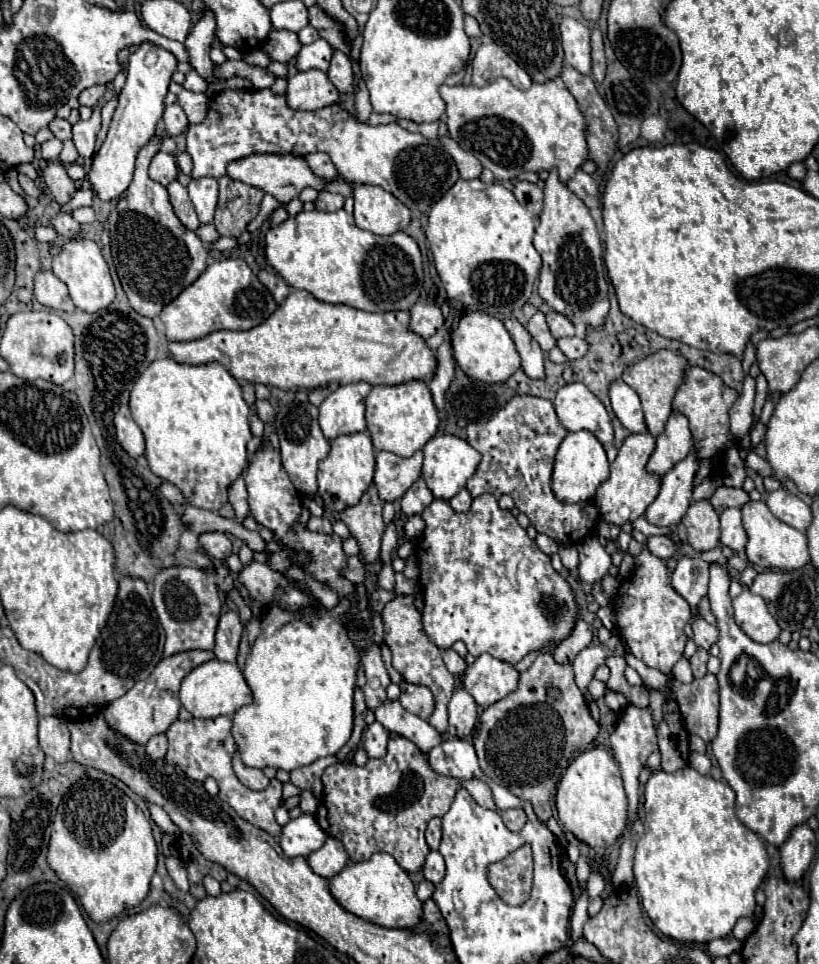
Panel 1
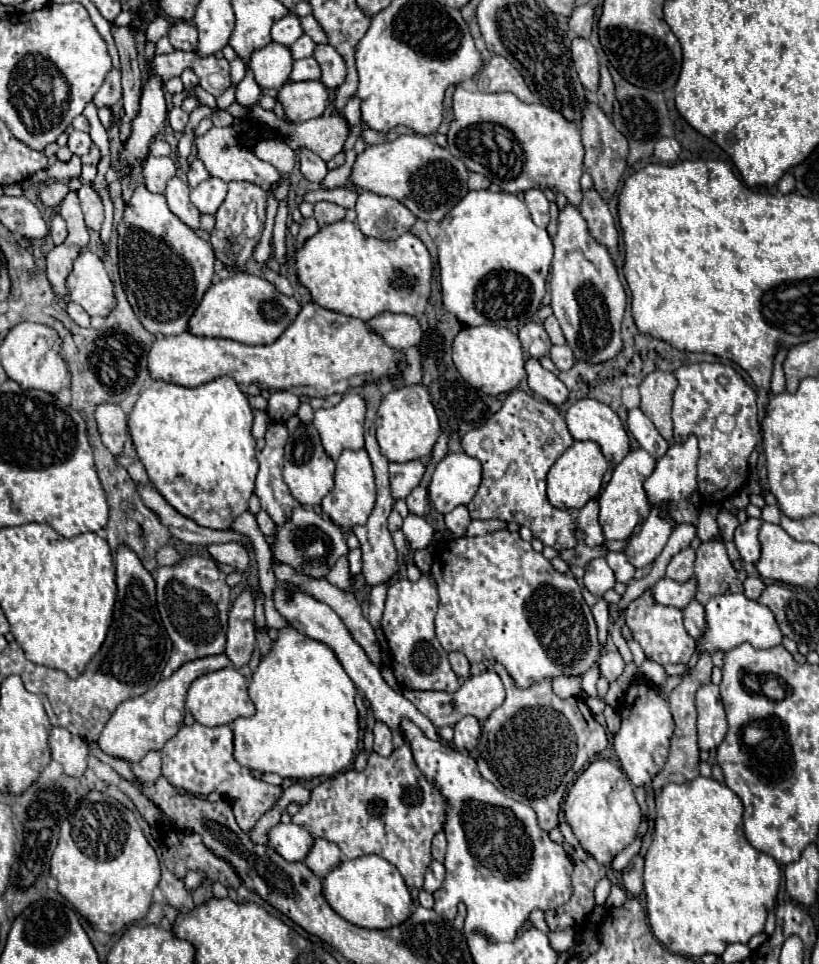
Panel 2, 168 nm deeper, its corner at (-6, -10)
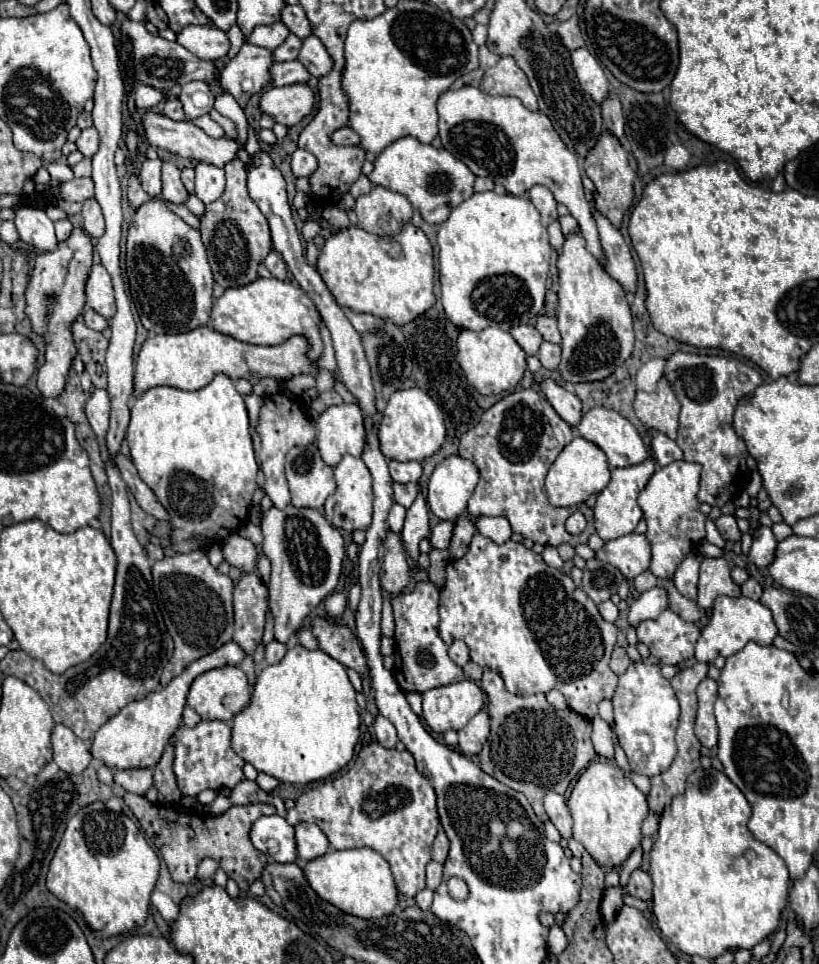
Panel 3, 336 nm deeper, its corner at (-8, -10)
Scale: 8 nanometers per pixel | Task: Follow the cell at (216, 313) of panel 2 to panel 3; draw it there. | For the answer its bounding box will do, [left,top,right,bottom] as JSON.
[210,277,322,359]

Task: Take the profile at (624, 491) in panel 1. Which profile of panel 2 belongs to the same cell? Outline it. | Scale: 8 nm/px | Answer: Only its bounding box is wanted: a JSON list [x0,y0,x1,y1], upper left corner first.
[598,449,656,539]

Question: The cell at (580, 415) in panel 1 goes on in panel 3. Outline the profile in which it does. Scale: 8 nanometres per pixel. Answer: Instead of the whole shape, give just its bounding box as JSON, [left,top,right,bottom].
[576,407,648,469]

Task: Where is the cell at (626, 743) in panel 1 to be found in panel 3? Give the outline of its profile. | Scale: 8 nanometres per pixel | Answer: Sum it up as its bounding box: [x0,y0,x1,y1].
[612,663,680,777]

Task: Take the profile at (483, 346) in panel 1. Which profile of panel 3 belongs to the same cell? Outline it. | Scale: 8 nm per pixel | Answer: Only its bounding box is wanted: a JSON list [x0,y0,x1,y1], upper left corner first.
[456,327,526,395]

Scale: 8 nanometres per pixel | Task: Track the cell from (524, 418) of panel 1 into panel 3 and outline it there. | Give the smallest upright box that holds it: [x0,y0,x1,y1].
[458,389,596,547]

